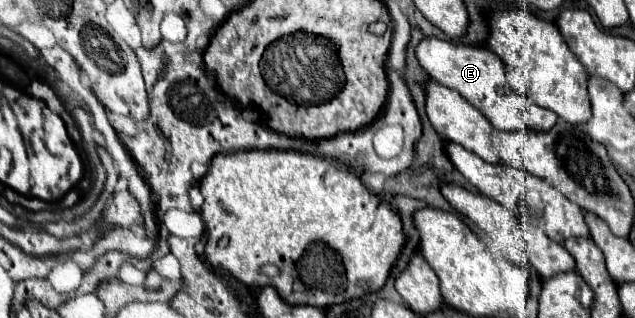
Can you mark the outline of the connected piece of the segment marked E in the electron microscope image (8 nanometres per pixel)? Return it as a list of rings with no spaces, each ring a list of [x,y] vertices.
[[[425,37],[417,45],[415,53],[417,53],[419,65],[427,71],[427,75],[431,79],[435,79],[437,83],[441,83],[449,89],[455,89],[475,109],[479,109],[495,129],[543,131],[543,129],[551,129],[559,121],[559,117],[553,111],[535,105],[521,93],[515,93],[515,89],[511,89],[511,85],[505,79],[505,67],[501,63],[501,59],[485,47],[457,45],[457,43],[439,39],[439,37]]]

